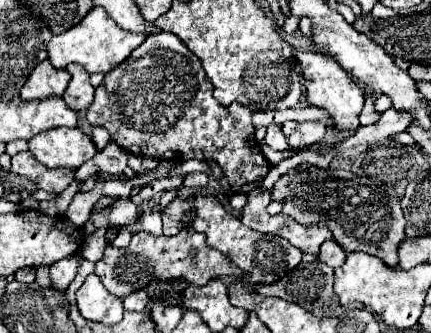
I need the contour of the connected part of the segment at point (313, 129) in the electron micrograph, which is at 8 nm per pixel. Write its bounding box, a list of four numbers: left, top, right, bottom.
[289,121,325,151]

